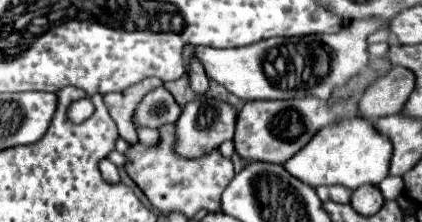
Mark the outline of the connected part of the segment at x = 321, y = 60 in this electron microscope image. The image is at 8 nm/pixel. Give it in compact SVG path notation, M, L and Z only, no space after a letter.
M377 19L367 21L351 21L349 27L341 29L339 33L325 35L303 35L301 39L265 39L261 43L253 43L249 47L237 49L215 49L215 47L195 47L195 55L201 61L209 79L221 83L233 95L241 97L243 101L257 101L257 99L301 99L301 97L317 97L329 99L337 87L343 87L351 77L355 77L361 69L369 63L367 53L367 35L377 31L381 23Z

